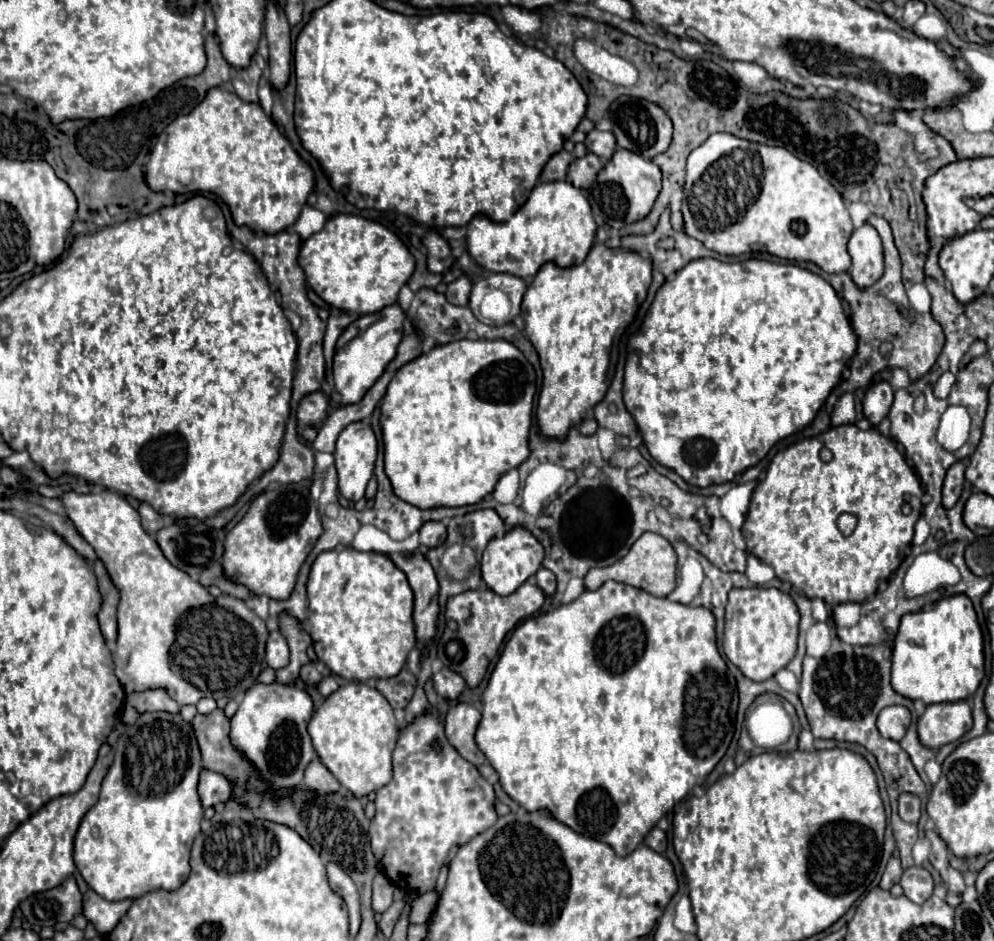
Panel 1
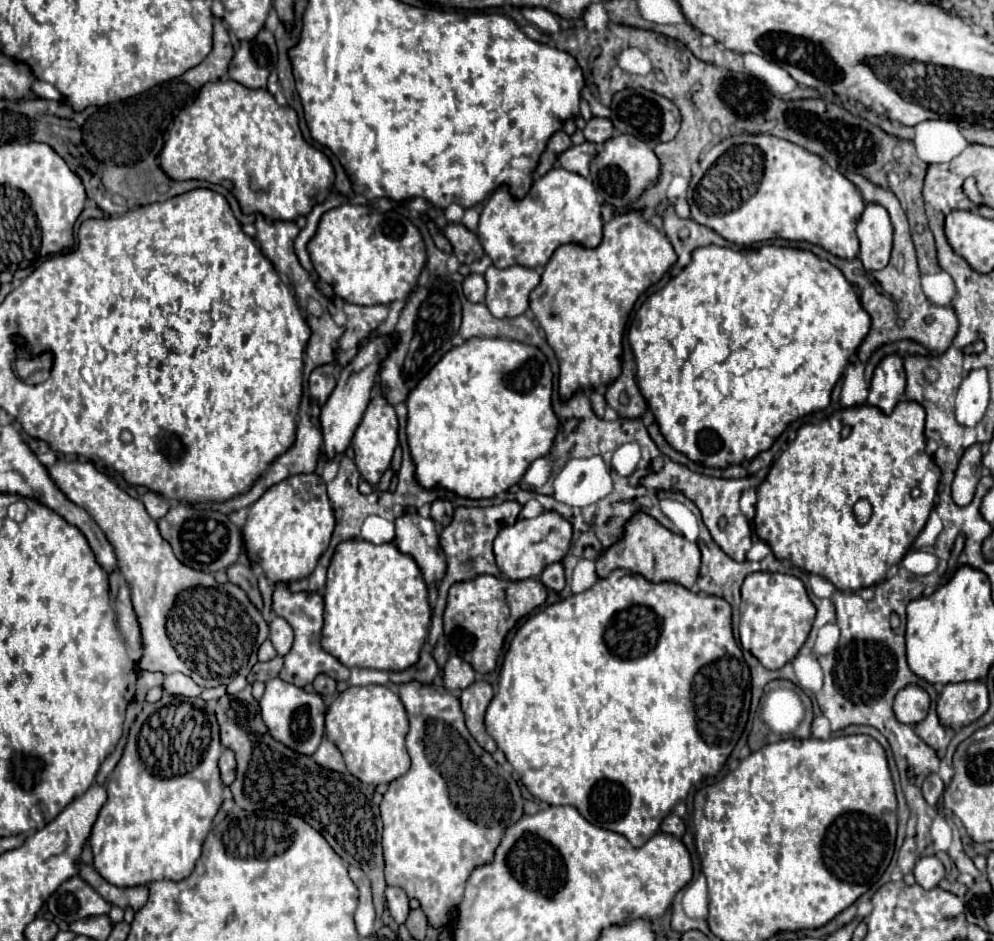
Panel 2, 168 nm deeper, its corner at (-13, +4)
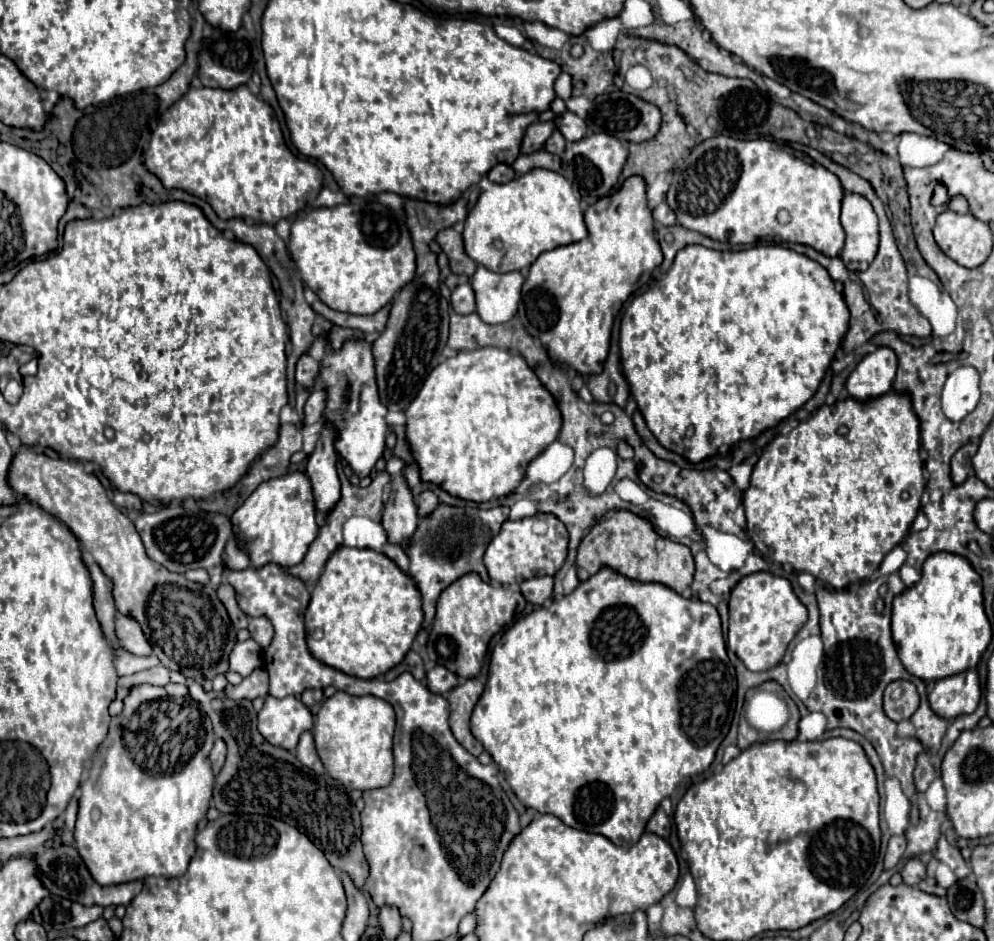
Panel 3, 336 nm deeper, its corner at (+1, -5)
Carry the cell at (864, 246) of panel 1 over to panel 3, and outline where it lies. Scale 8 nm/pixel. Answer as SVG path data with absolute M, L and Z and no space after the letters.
M846 193L842 199L842 227L846 231L846 245L840 253L840 259L852 271L868 269L878 249L878 217L872 209L872 203L858 193Z

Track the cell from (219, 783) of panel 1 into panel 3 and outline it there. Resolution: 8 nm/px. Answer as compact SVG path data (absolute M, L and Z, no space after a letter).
M218 737L216 743L214 743L214 749L212 749L212 753L210 753L210 761L212 761L214 773L218 773L218 771L222 769L224 759L226 759L226 743L224 743L224 739Z

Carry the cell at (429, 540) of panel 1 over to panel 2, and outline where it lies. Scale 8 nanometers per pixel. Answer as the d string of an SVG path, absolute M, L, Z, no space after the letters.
M436 500L436 502L432 504L430 516L432 516L434 522L438 522L442 528L446 528L446 526L452 522L454 506L452 506L448 500Z

